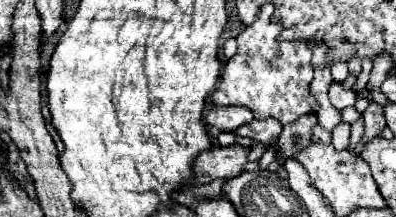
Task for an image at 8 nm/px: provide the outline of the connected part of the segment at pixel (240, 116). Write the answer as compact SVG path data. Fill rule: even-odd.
M212 107L206 115L206 123L216 127L218 131L234 133L240 125L250 123L254 115L246 111L246 107Z

